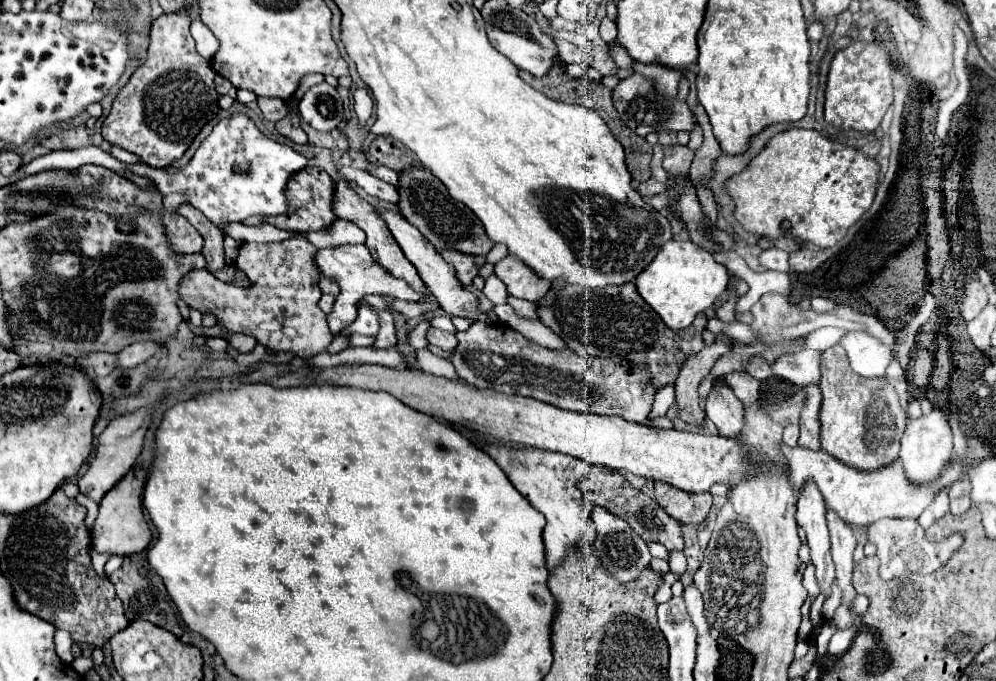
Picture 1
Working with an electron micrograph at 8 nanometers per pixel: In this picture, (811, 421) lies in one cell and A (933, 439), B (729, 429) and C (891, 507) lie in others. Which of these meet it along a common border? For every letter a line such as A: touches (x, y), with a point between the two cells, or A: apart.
A: apart
B: apart
C: touches (809, 448)

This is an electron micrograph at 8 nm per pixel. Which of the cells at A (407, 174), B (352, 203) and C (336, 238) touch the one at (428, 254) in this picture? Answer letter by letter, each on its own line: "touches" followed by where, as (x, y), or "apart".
A: touches (421, 234)
B: touches (403, 252)
C: apart

